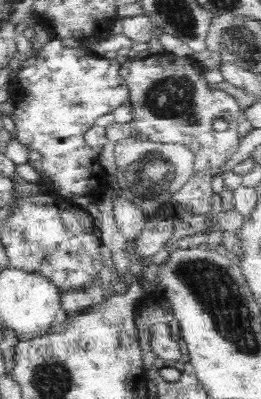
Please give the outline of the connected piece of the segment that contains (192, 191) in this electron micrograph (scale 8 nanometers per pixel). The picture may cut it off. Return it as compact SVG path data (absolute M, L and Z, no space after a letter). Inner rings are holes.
M167 52L142 60L127 60L120 66L121 77L129 88L133 136L152 142L182 145L192 151L193 172L170 200L188 207L194 214L210 213L211 182L219 167L236 152L242 137L238 117L240 104L225 91L210 88L210 82L202 76L202 68L190 56L174 56ZM216 118L224 118L228 128L214 130L212 122Z

